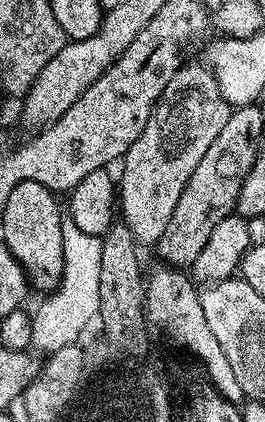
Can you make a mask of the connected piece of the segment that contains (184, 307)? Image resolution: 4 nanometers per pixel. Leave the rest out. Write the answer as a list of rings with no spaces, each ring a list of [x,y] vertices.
[[[158,266],[152,269],[151,276],[149,274],[146,276],[143,288],[144,308],[156,324],[161,325],[166,338],[168,335],[181,350],[188,351],[200,359],[196,360],[201,364],[213,386],[219,390],[221,397],[236,405],[242,404],[245,396],[241,385],[237,385],[237,376],[233,373],[229,360],[225,358],[225,352],[222,351],[213,329],[209,329],[209,321],[205,321],[205,309],[201,309],[199,300],[200,288],[193,282],[190,274],[174,267]]]

